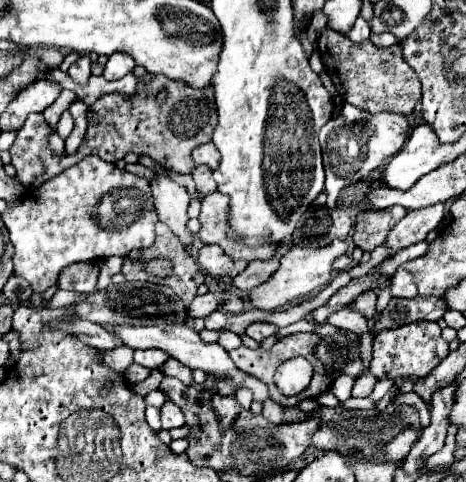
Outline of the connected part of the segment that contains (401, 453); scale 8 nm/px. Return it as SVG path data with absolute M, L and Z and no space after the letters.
M407 428L407 430L403 430L397 438L393 438L389 444L387 444L387 458L389 460L403 460L405 456L407 456L407 452L409 452L409 448L415 444L415 440L419 438L419 432L415 432L415 430L411 430L411 428Z

